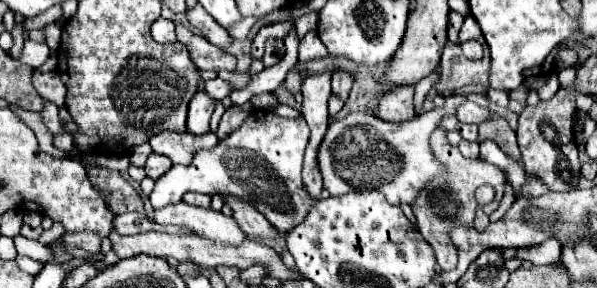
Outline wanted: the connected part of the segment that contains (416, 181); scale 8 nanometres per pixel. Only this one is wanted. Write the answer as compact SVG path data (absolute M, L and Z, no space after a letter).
M464 95L452 96L444 108L422 112L400 124L380 122L380 118L362 112L348 114L344 120L330 124L316 156L324 188L332 196L342 196L350 190L380 190L392 204L412 204L416 192L420 192L428 180L446 174L444 166L432 158L430 134L444 114L456 114L456 106L466 99Z

